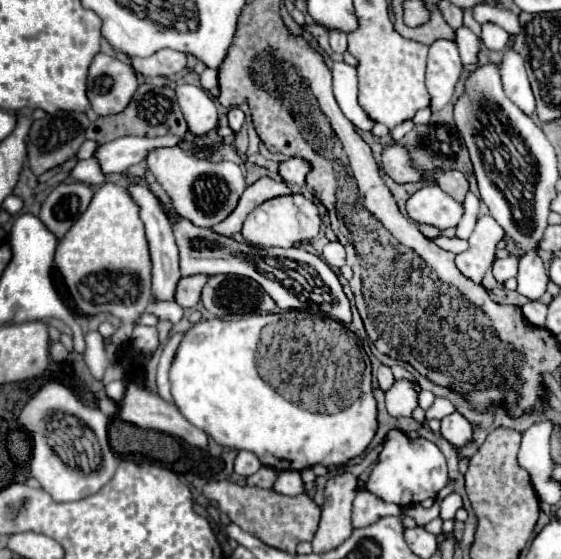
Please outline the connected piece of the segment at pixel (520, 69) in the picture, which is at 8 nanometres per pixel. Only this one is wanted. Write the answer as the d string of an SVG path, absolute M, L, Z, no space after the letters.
M511 46L503 54L501 84L503 84L503 90L505 90L507 98L515 106L519 106L519 110L523 110L525 114L533 114L535 112L535 98L533 98L529 80L527 80L525 62L519 56L519 52L515 52Z

